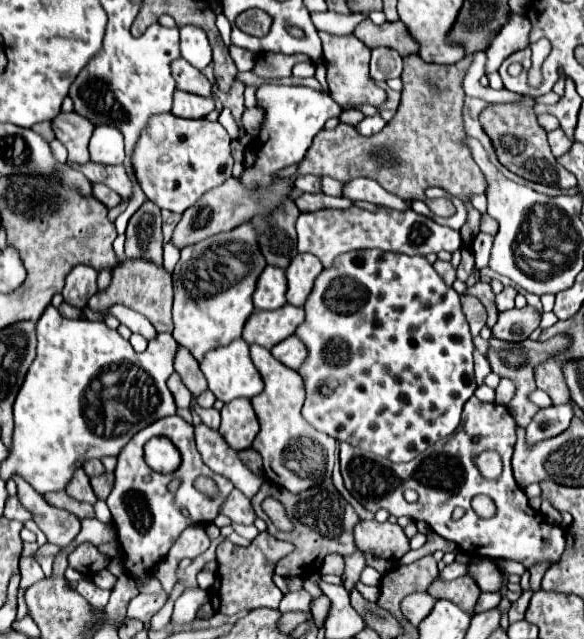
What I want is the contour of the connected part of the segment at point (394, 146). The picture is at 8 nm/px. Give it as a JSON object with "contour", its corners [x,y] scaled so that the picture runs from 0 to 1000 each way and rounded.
{"contour":[[[716,85],[695,88],[688,113],[688,156],[675,185],[654,200],[654,207],[623,216],[610,210],[606,197],[586,191],[568,203],[551,203],[541,210],[534,228],[514,254],[510,272],[565,275],[582,285],[627,275],[688,313],[723,310],[729,294],[753,291],[795,313],[801,322],[801,344],[788,360],[791,376],[801,385],[822,363],[822,332],[805,322],[801,307],[812,300],[829,300],[829,275],[795,222],[801,210],[791,191],[791,125],[808,100],[808,91],[812,85],[801,85],[795,94],[774,103],[760,103],[733,100]]]}

